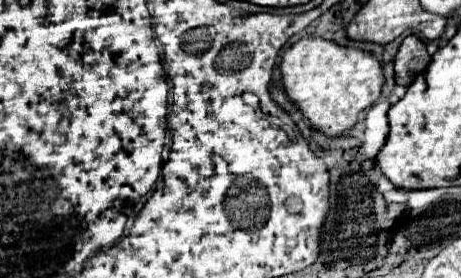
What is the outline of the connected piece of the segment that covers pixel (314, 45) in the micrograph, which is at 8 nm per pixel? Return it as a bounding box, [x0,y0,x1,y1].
[280,37,384,137]

